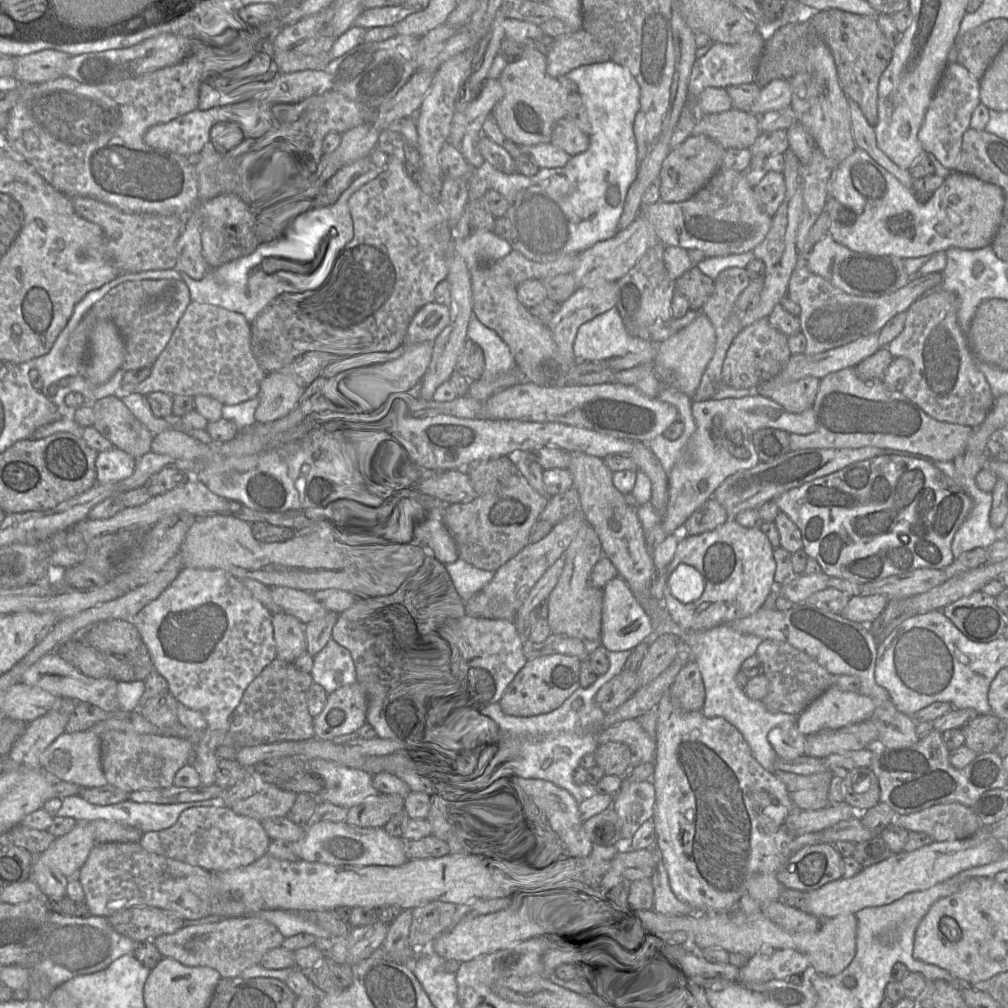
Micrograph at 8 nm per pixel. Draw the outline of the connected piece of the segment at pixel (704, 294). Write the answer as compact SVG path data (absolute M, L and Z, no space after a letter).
M695 265L675 279L675 289L687 299L690 309L699 311L714 291L714 279Z

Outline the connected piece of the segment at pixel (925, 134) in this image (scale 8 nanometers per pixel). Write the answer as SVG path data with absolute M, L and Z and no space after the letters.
M958 62L949 63L926 110L918 139L925 152L954 172L960 160L963 135L980 101L980 81Z

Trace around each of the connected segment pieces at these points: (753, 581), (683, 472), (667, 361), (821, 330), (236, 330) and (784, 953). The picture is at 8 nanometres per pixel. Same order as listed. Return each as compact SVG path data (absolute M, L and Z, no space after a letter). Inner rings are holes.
M734 518L702 534L682 533L674 557L666 568L663 606L671 619L685 630L705 631L748 617L764 606L776 587L773 551L774 547L760 528L746 528ZM681 564L694 567L703 578L701 595L690 602L677 599L667 584L670 574Z
M753 393L742 398L692 401L696 431L682 456L668 476L669 501L661 524L666 534L679 533L691 514L710 499L728 477L738 471L754 468L760 463L753 443L753 435L764 428L774 428L788 434L808 435L817 429L812 407L794 414L776 401Z
M700 312L690 324L660 343L653 361L660 381L692 397L713 355L715 341L715 330L711 321L706 314Z
M797 261L789 279L788 290L801 307L800 327L806 338L804 354L819 354L878 333L895 315L906 312L929 290L940 287L941 279L941 273L931 273L915 280L910 278L905 287L893 293L880 297L862 297L845 293L825 278L812 273L804 262Z
M192 302L186 311L186 321L172 337L165 350L152 366L151 375L139 384L123 384L120 394L139 393L147 396L152 392L177 395L207 395L224 405L239 404L259 396L261 384L268 374L259 364L252 346L253 321L237 311L205 302Z
M774 949L771 953L758 952L739 968L737 980L761 983L782 980L793 974L810 970L808 957L793 949Z

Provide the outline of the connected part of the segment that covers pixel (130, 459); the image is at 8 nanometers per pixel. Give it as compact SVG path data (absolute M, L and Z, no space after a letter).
M115 447L99 452L96 459L97 484L109 484L130 477L136 464L136 458Z

